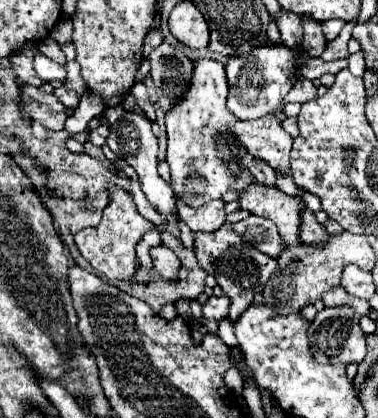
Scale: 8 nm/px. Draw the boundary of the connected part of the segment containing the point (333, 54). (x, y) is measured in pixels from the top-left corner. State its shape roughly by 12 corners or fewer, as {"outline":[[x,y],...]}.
{"outline":[[357,18],[347,22],[339,36],[325,46],[321,60],[347,58],[347,42]]}

